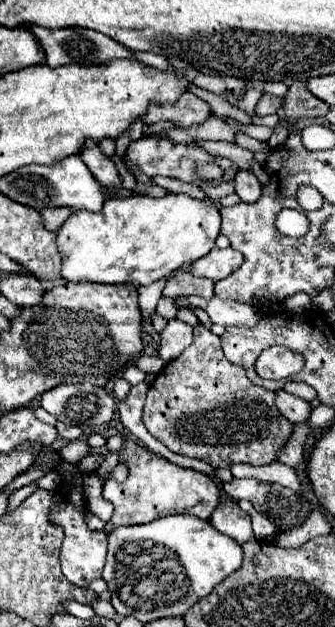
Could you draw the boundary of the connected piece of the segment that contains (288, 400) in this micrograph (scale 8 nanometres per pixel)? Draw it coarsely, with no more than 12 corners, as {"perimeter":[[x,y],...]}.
{"perimeter":[[275,391],[275,405],[293,425],[303,425],[311,413],[307,401]]}

